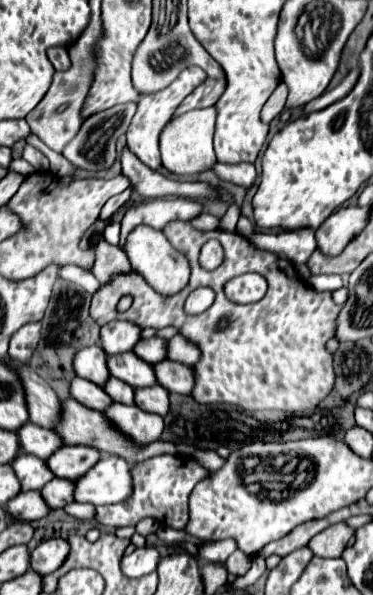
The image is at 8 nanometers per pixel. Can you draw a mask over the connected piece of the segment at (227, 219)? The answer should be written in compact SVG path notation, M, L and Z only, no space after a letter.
M232 204L232 206L228 208L228 212L220 218L220 230L234 232L238 218L240 218L240 206L238 206L238 204Z

